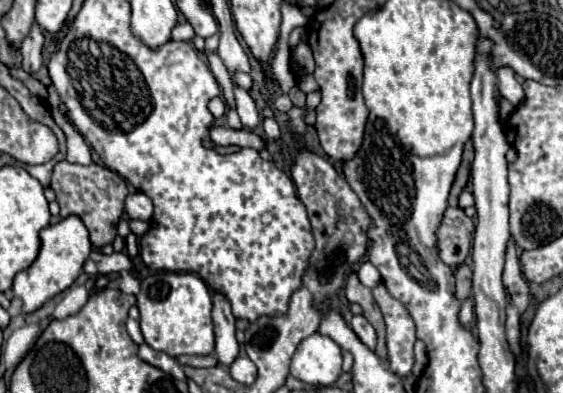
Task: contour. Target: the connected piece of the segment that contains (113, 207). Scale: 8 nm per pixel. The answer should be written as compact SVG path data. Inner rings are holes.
M64 160L56 164L50 186L56 192L56 200L60 204L60 216L58 216L60 220L68 216L78 216L88 228L92 246L102 248L106 244L112 244L116 236L116 226L124 212L124 198L128 196L126 180L120 174L100 164L80 166L80 164L70 164Z

